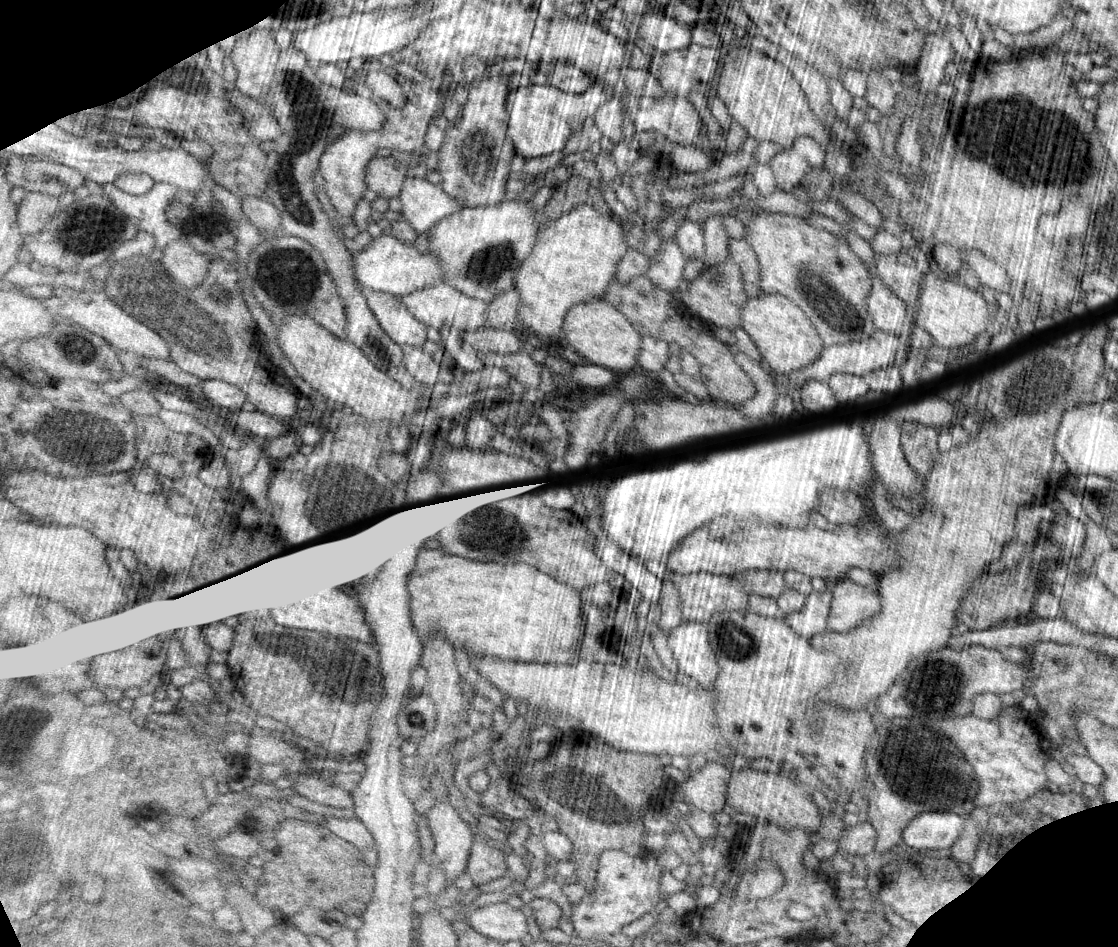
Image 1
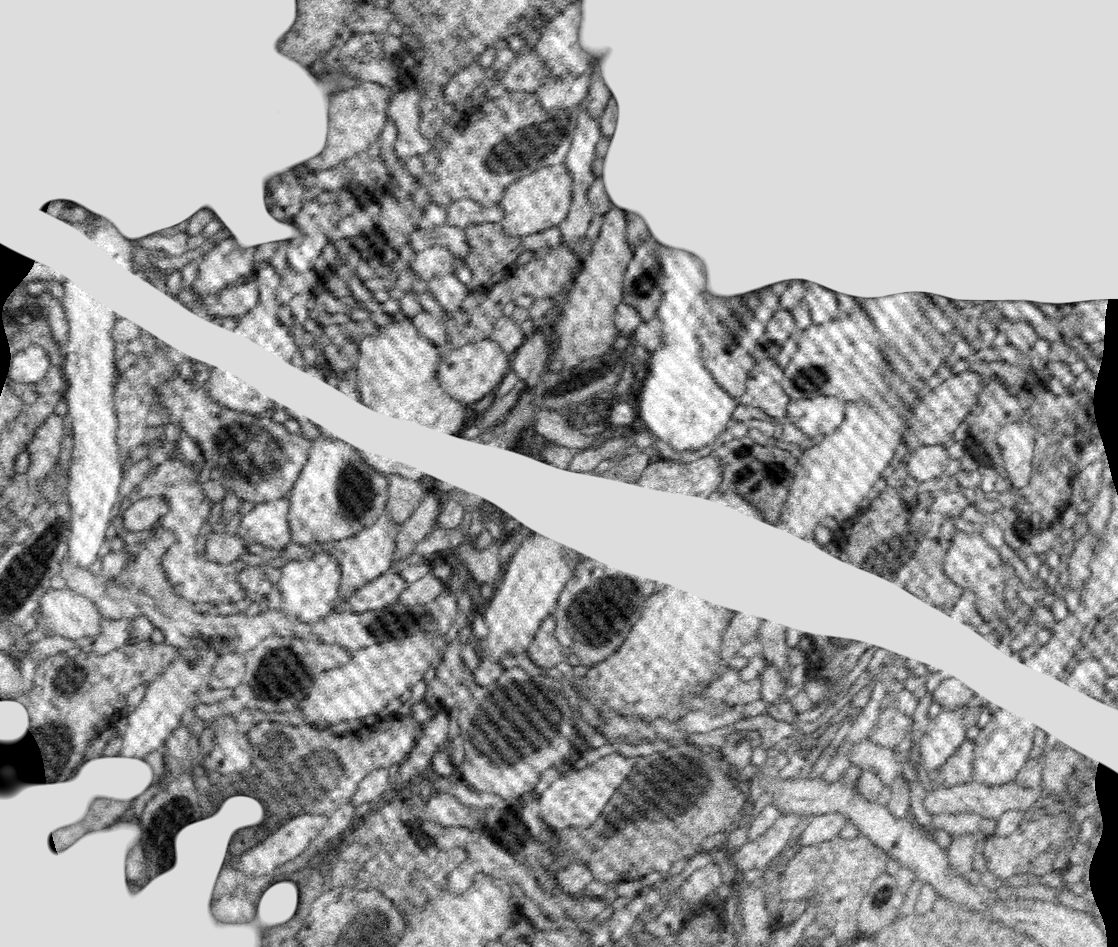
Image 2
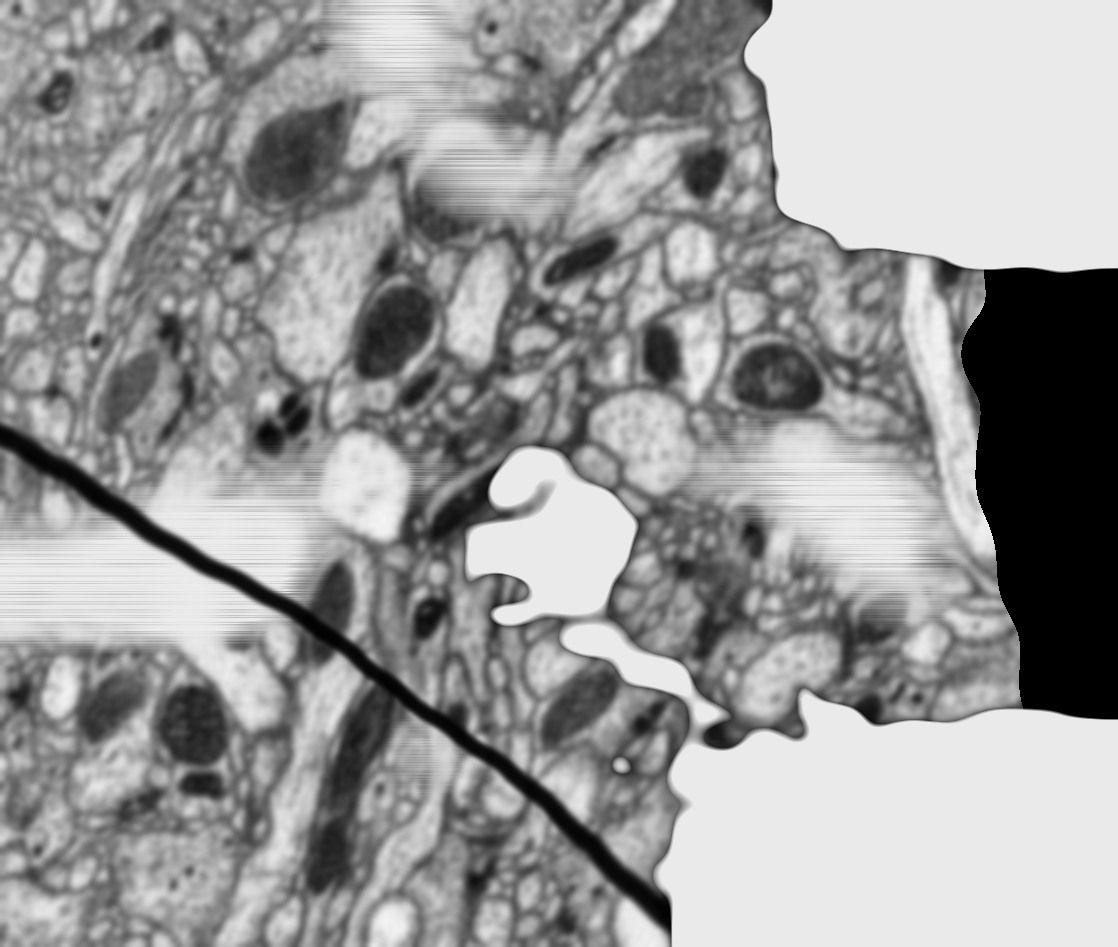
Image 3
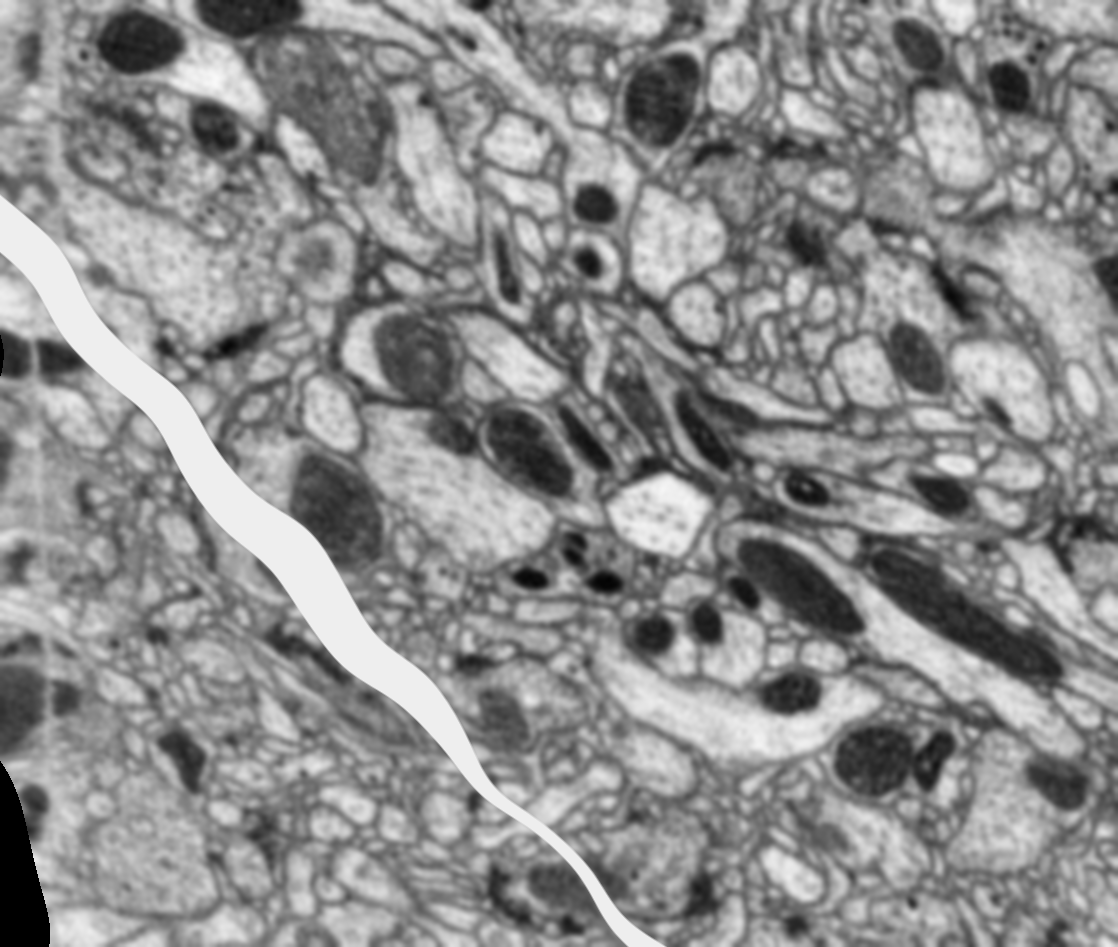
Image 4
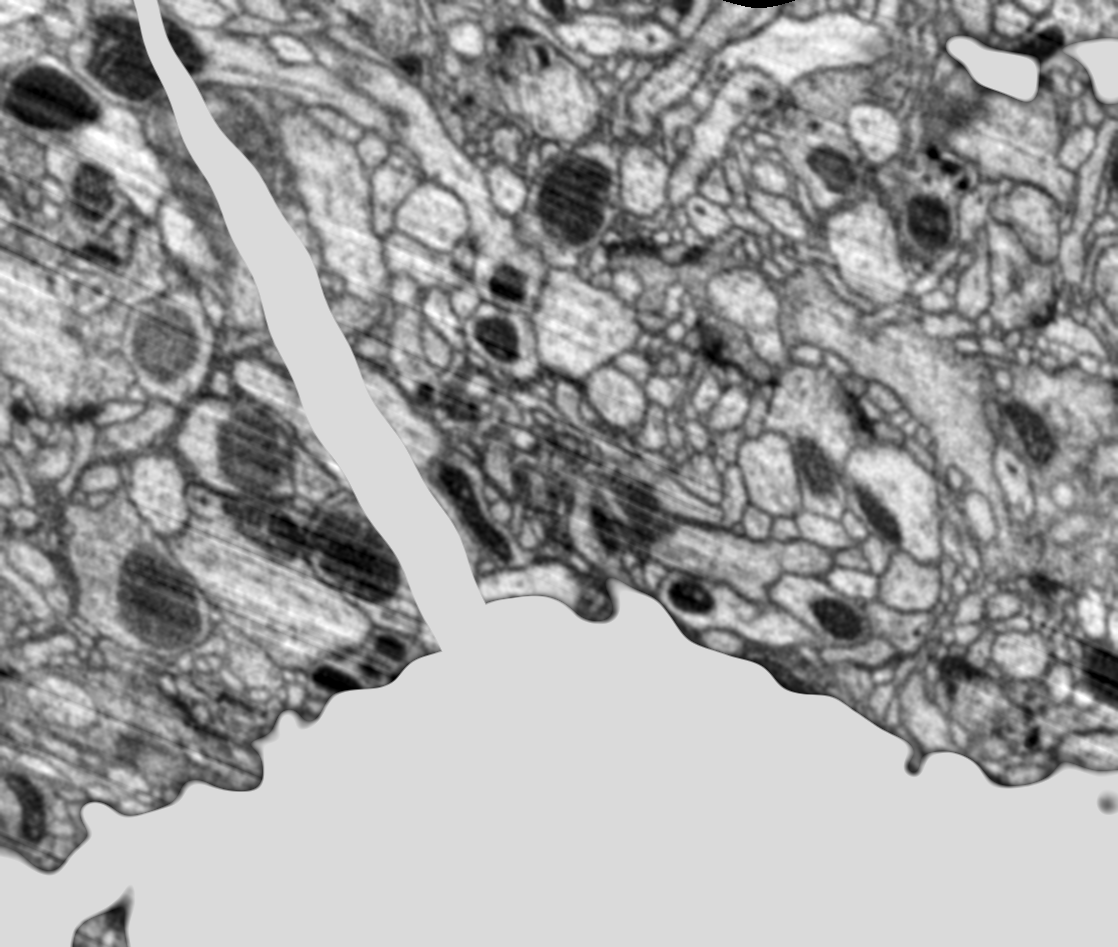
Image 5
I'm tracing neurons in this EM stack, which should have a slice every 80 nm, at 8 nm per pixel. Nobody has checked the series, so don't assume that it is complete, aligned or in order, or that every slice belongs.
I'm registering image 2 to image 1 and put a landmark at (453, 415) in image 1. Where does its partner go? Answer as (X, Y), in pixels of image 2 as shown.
(468, 587)

